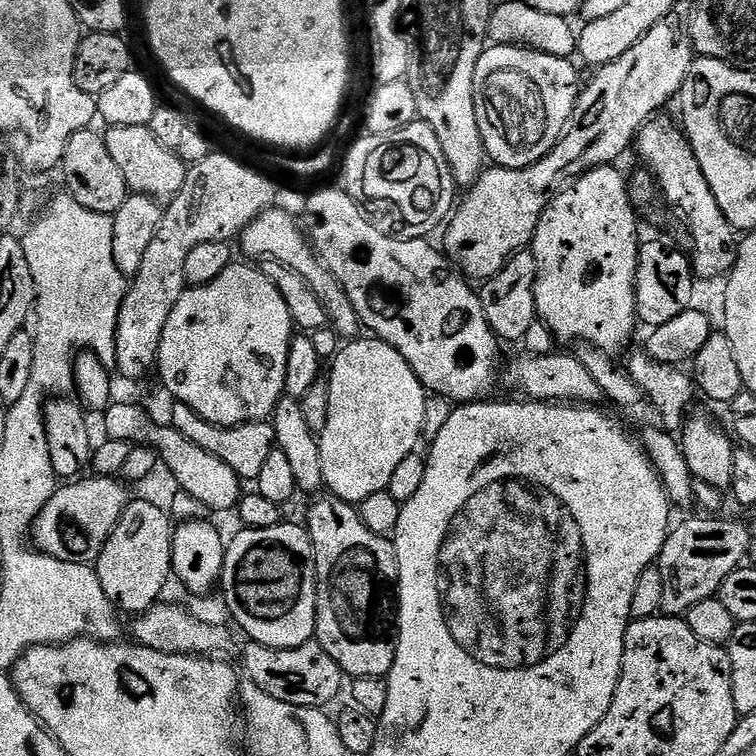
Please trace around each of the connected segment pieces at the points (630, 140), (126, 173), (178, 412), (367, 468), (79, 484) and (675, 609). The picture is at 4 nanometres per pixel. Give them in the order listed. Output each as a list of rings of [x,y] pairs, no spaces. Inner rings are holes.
[[[687,3],[679,4],[670,15],[662,18],[654,30],[642,34],[622,58],[610,62],[606,66],[595,69],[591,73],[592,81],[581,87],[572,116],[568,119],[568,127],[564,130],[559,142],[550,149],[538,162],[525,168],[485,167],[476,183],[463,193],[458,207],[447,221],[448,233],[444,236],[443,251],[453,265],[459,266],[469,277],[477,276],[480,282],[489,280],[514,253],[527,249],[532,243],[532,235],[536,232],[542,214],[548,203],[557,192],[568,187],[578,176],[593,172],[595,168],[612,166],[624,151],[633,147],[636,137],[647,120],[653,119],[668,103],[679,97],[682,86],[686,82],[686,74],[690,74],[692,61],[697,57],[692,46],[692,29],[690,27],[690,8]]]
[[[111,126],[103,133],[106,150],[114,157],[122,178],[126,178],[129,193],[148,196],[151,200],[171,202],[186,182],[189,165],[178,154],[166,150],[148,126]]]
[[[179,402],[171,406],[173,407],[171,427],[176,428],[178,434],[182,434],[182,438],[194,442],[194,446],[202,446],[206,454],[214,454],[214,458],[222,458],[222,462],[226,462],[226,466],[230,466],[230,470],[234,470],[234,474],[238,474],[241,481],[255,482],[258,474],[262,474],[262,465],[266,462],[266,458],[270,458],[270,454],[277,447],[276,432],[268,420],[255,420],[238,426],[218,426],[194,414],[190,406]]]
[[[364,339],[347,341],[330,361],[332,373],[326,376],[329,417],[325,429],[318,435],[322,450],[324,488],[353,506],[370,498],[370,494],[387,492],[390,477],[402,463],[402,458],[417,451],[416,443],[421,442],[424,435],[423,419],[426,418],[426,402],[430,397],[424,383],[414,374],[414,370],[410,370],[406,358],[402,358],[394,346],[384,340]]]
[[[95,474],[89,477],[89,480],[76,478],[57,487],[56,493],[46,502],[32,523],[30,533],[31,543],[37,552],[45,552],[47,556],[62,562],[95,565],[114,526],[118,526],[118,518],[122,518],[130,495],[123,479]]]
[[[700,518],[684,520],[671,529],[660,551],[658,567],[662,574],[662,608],[665,615],[685,615],[698,602],[713,599],[720,591],[722,582],[745,563],[748,548],[754,536],[744,524],[736,520]]]

